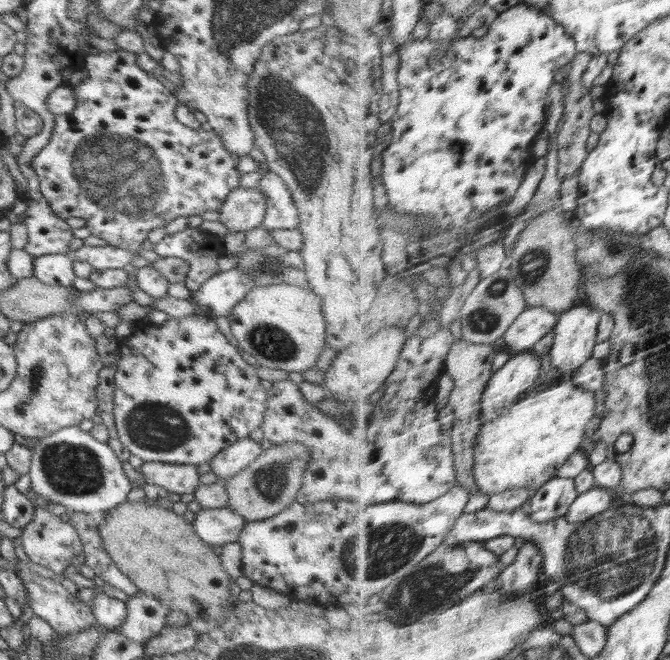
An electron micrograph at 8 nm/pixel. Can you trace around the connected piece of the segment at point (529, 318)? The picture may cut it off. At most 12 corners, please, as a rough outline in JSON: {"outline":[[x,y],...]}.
{"outline":[[529,305],[505,334],[511,353],[531,351],[559,322]]}

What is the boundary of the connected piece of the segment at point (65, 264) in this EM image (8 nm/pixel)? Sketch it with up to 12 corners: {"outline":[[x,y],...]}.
{"outline":[[70,254],[34,257],[33,276],[68,287],[75,277]]}

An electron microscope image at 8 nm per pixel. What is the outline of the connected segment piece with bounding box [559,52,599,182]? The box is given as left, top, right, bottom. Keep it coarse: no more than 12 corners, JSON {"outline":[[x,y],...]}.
{"outline":[[580,52],[566,81],[566,120],[559,134],[563,182],[584,165],[599,105],[582,78],[592,60]]}

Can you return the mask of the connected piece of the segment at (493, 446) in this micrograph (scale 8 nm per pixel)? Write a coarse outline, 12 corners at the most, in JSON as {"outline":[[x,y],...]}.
{"outline":[[534,388],[482,424],[480,490],[540,490],[581,450],[596,394]]}

